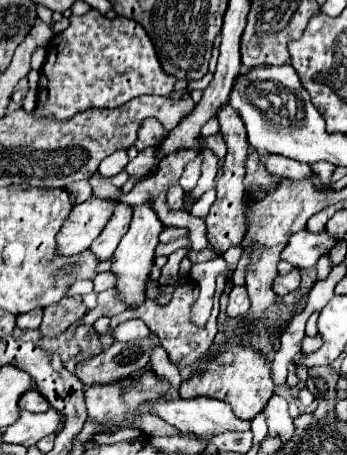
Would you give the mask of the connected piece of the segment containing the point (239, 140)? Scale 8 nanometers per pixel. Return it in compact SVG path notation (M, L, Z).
M220 109L218 111L218 121L220 121L220 131L222 137L226 141L228 153L224 157L224 165L222 165L222 175L216 183L216 191L218 197L206 217L206 225L208 225L208 241L214 249L218 249L220 253L224 253L228 247L242 243L244 233L246 233L246 203L244 203L244 177L246 177L246 157L248 157L248 141L246 141L246 129L242 125L242 119L238 117L238 113L234 109Z

